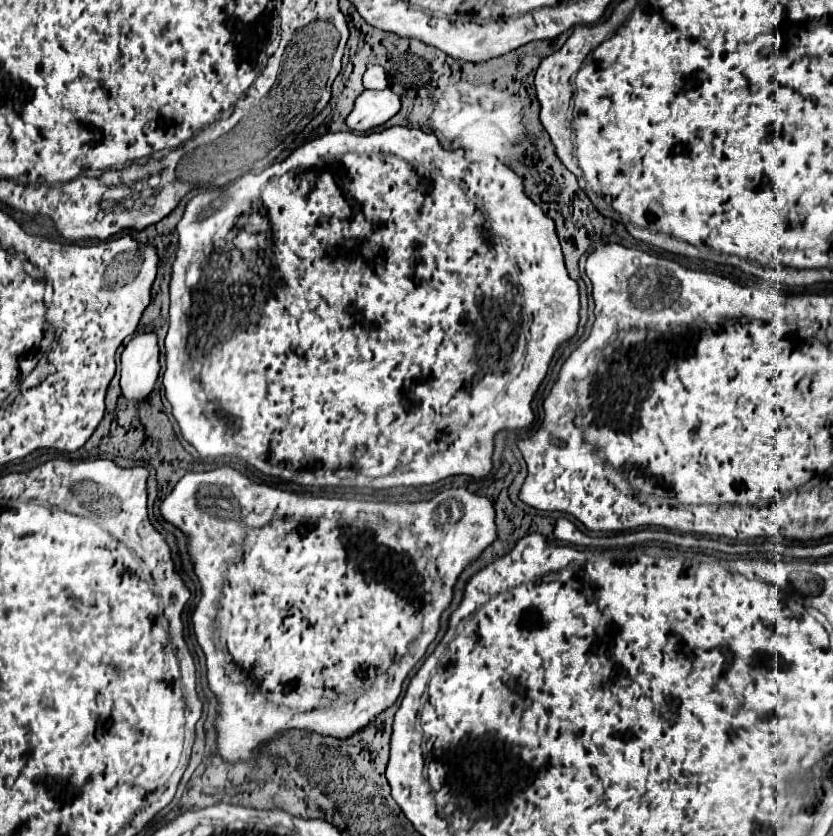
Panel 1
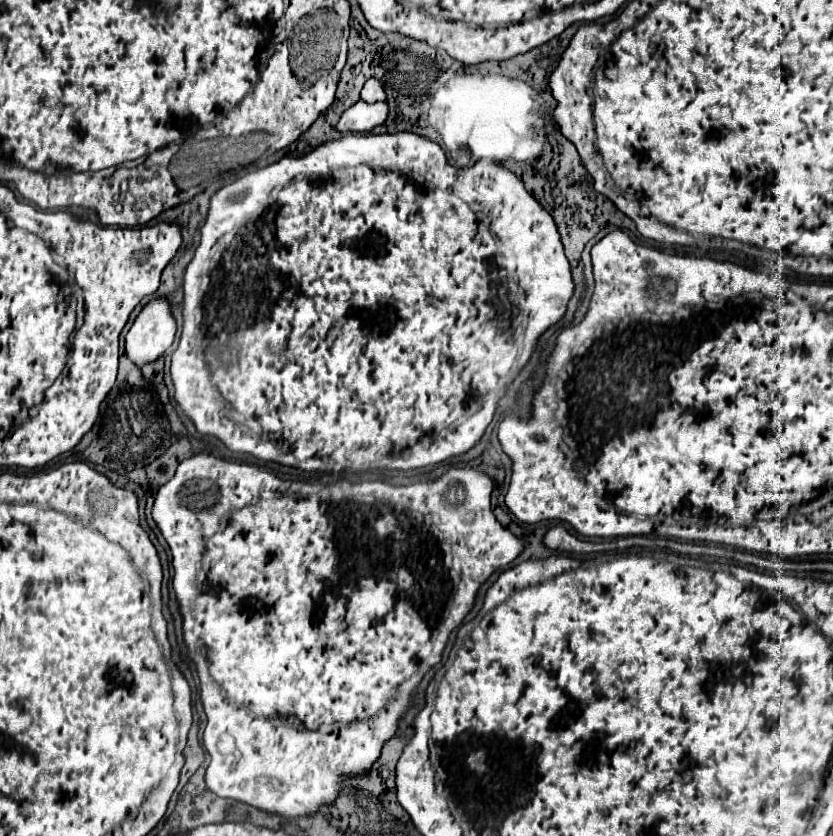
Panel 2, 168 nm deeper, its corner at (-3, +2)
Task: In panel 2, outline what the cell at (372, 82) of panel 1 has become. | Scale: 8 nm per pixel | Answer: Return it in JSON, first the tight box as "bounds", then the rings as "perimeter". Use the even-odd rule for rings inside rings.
{"bounds":[361,77,385,103],"perimeter":[[[377,77],[367,79],[367,83],[363,85],[361,91],[361,99],[367,103],[375,103],[375,101],[385,101],[385,91],[381,87],[381,81]]]}

